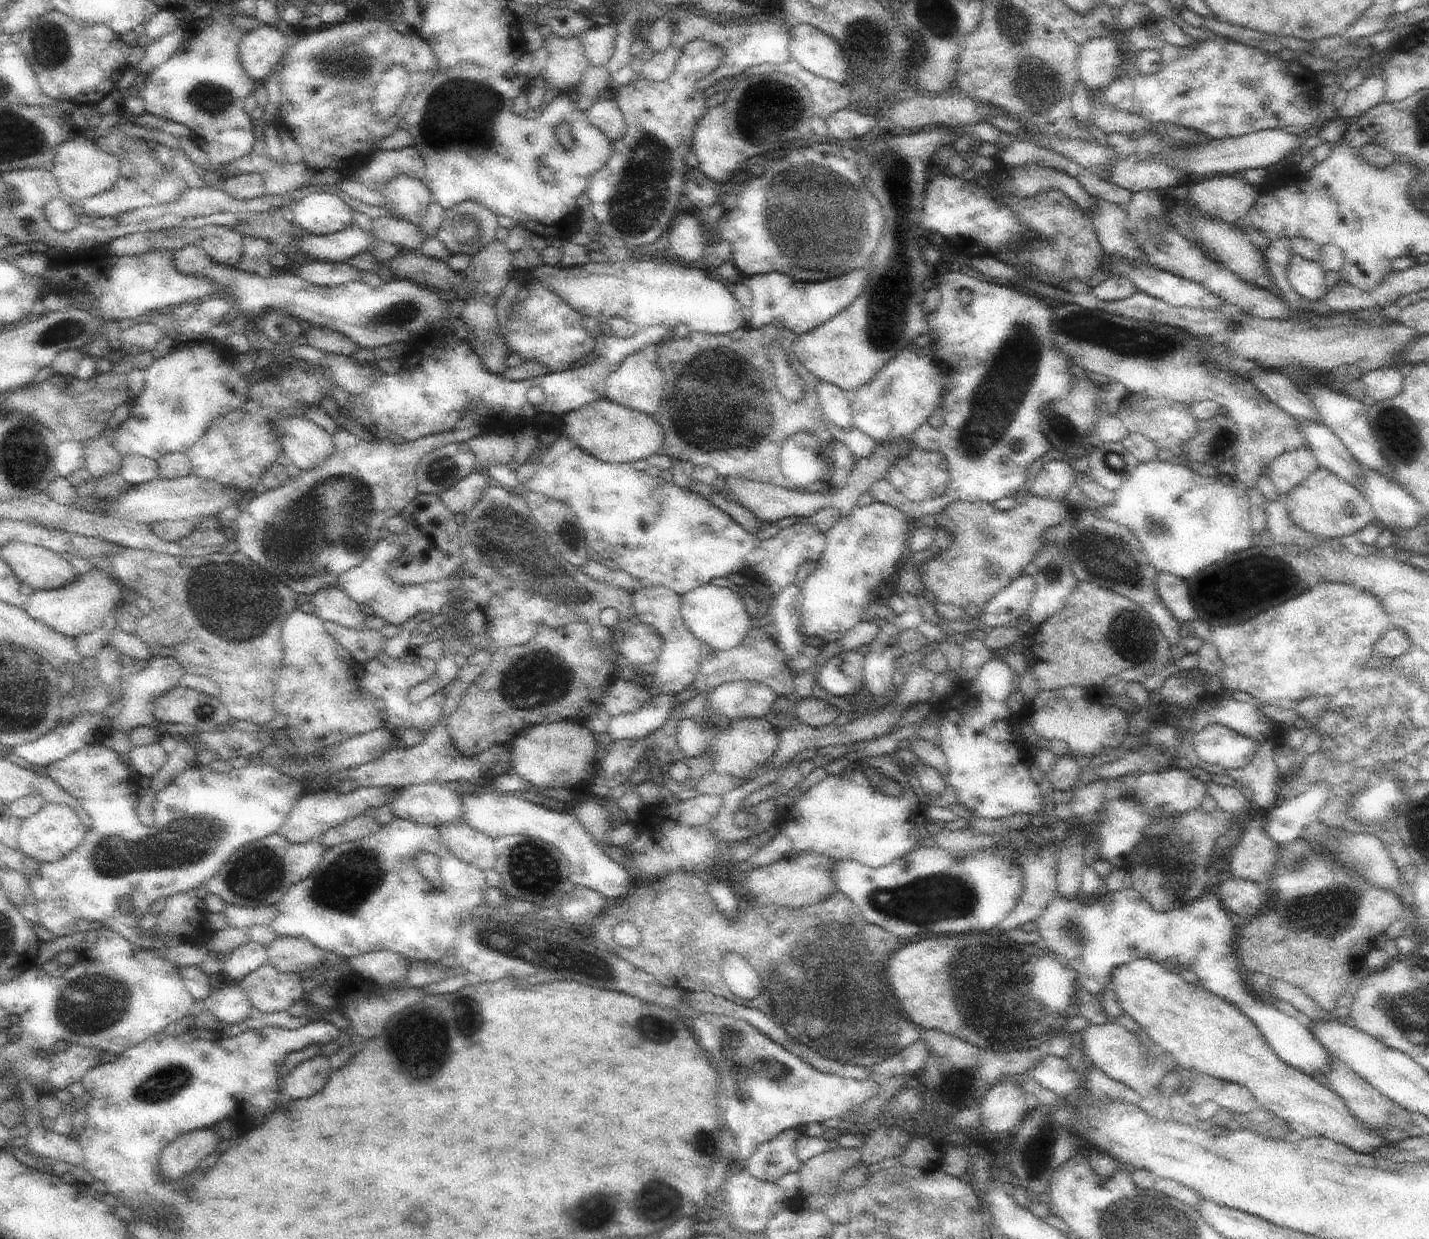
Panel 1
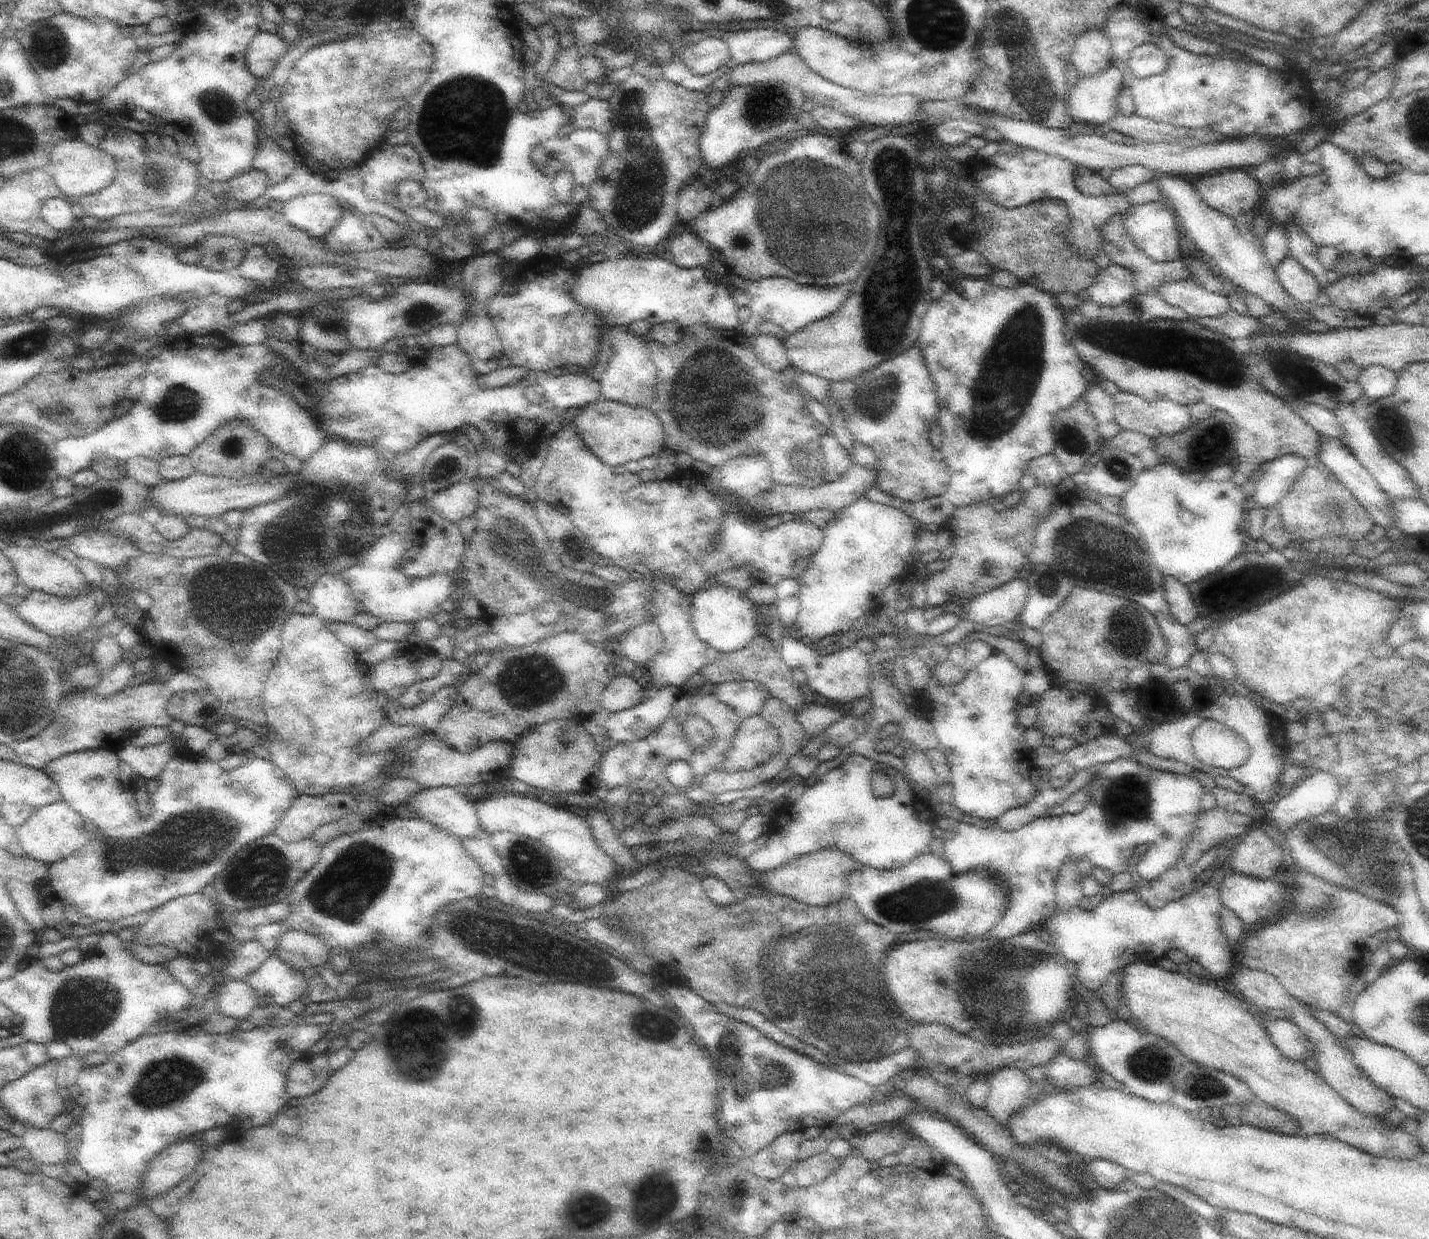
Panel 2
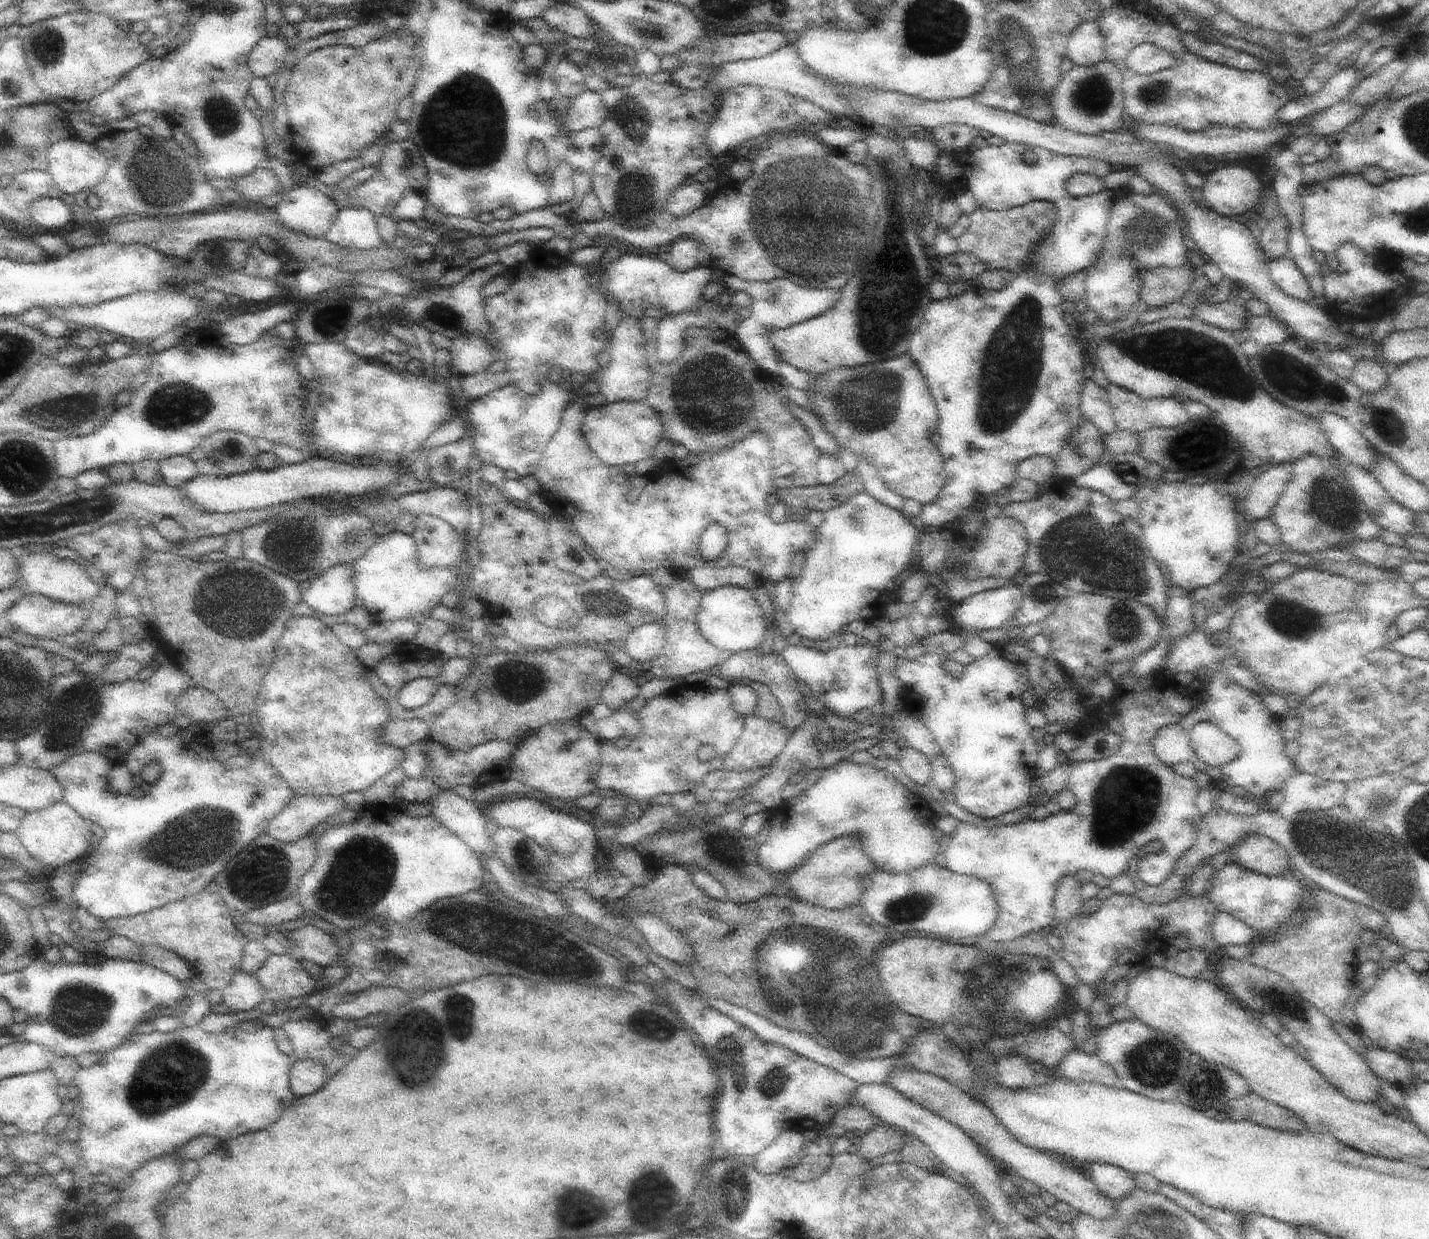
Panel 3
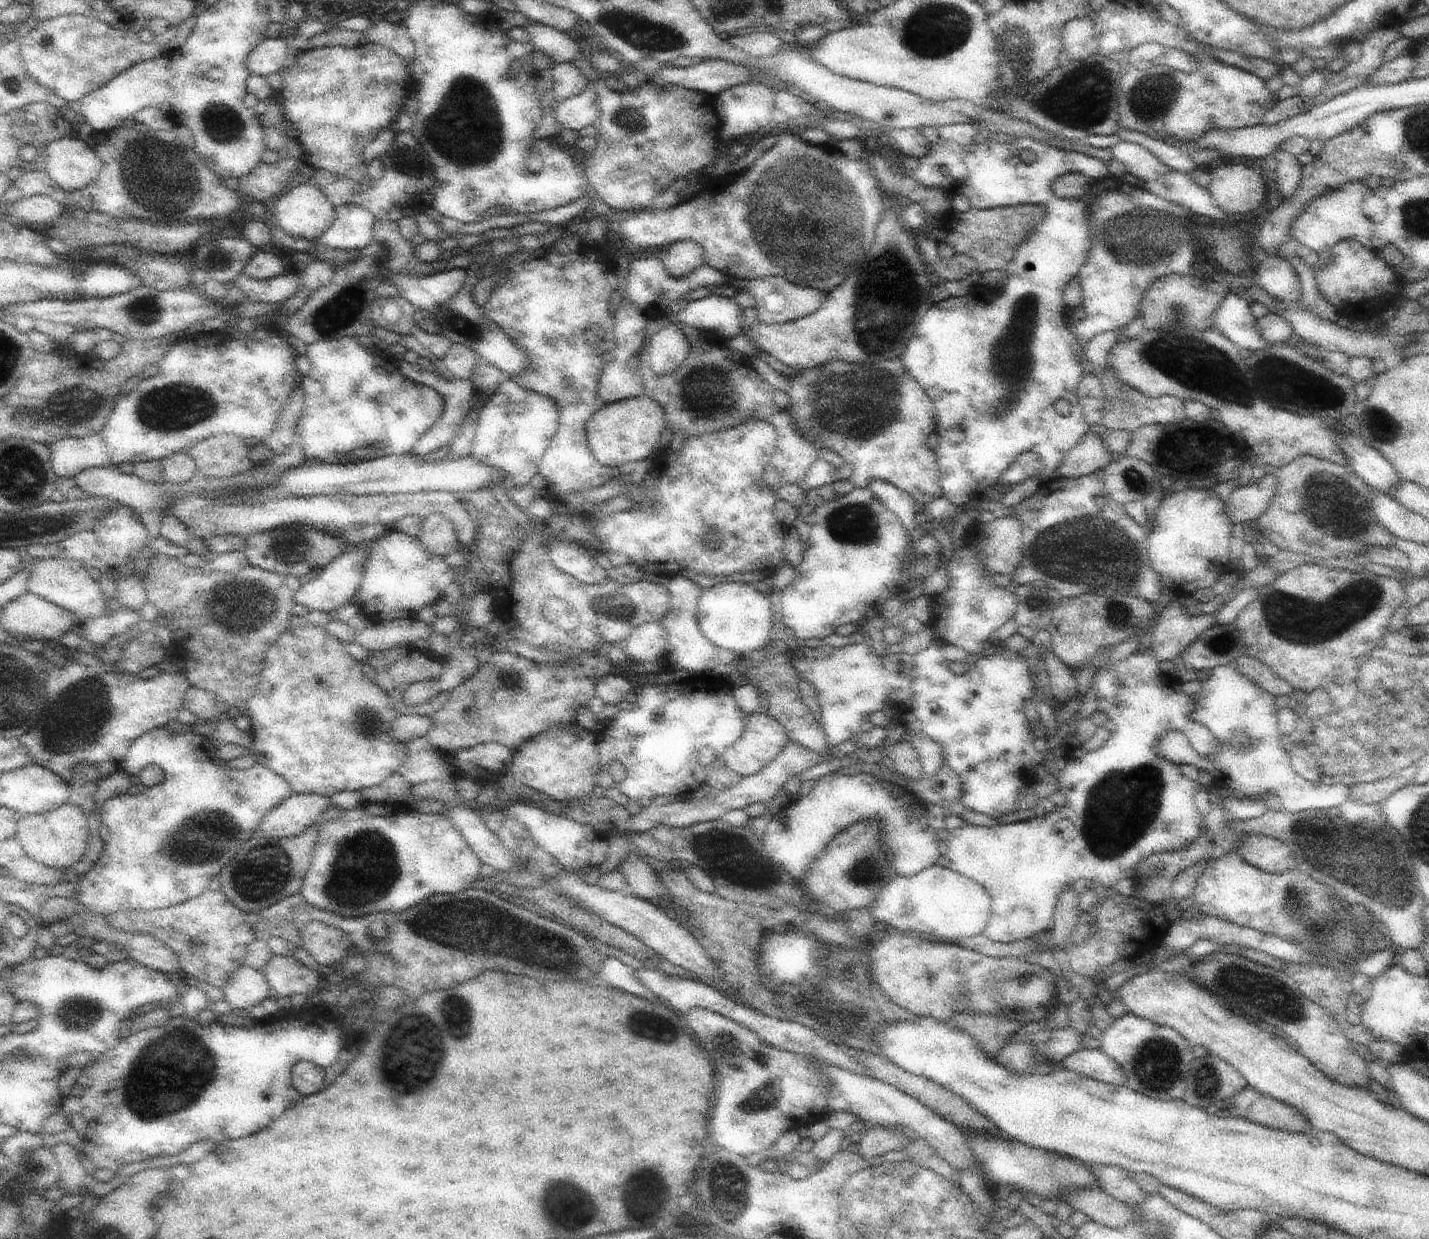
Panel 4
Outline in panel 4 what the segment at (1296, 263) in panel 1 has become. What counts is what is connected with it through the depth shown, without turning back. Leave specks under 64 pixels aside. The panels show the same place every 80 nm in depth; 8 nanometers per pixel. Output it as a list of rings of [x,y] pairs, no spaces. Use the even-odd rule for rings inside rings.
[[[1268,255],[1256,270],[1258,285],[1275,301],[1299,303],[1302,288],[1298,274],[1286,260]]]

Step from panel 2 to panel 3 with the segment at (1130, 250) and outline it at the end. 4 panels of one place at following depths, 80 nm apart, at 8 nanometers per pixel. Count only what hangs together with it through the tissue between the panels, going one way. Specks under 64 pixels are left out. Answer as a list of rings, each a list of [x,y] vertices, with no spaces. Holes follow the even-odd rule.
[[[1187,265],[1178,268],[1142,267],[1140,269],[1141,299],[1145,300],[1151,308],[1182,301],[1188,296],[1190,286],[1196,277]]]

